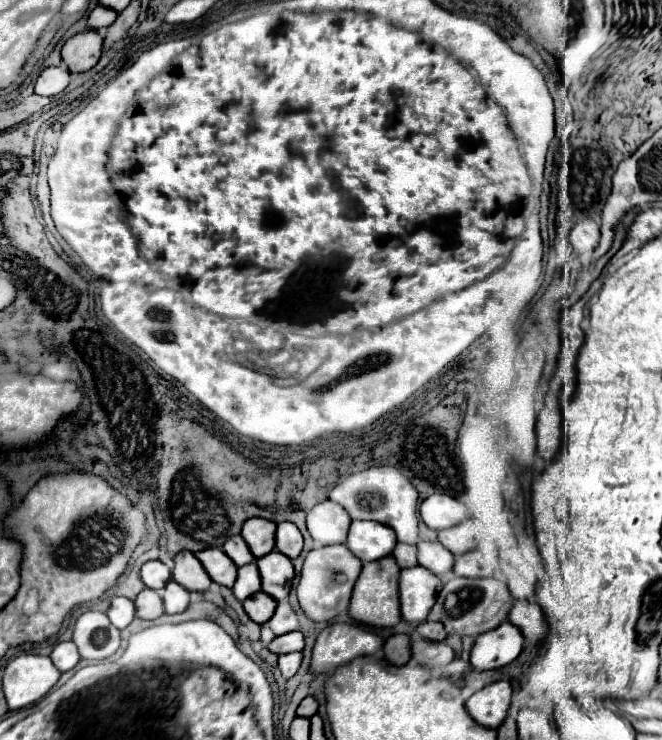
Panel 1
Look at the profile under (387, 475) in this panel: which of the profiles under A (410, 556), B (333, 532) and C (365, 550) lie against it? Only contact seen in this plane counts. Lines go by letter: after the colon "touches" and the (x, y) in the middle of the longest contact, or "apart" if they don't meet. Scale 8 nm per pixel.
A: touches (406, 543)
B: touches (341, 506)
C: touches (380, 523)

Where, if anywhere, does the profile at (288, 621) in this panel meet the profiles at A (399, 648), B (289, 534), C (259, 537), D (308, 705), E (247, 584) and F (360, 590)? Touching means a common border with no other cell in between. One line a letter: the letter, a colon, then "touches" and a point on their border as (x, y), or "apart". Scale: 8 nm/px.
A: apart
B: apart
C: apart
D: apart
E: apart
F: apart

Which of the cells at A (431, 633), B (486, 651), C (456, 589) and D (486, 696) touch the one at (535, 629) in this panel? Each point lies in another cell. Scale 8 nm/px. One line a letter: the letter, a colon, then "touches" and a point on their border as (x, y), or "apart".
A: apart
B: touches (518, 629)
C: touches (510, 609)
D: apart

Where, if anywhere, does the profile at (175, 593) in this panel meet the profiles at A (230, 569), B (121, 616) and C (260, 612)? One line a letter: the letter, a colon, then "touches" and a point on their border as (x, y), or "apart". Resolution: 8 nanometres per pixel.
A: apart
B: apart
C: apart

